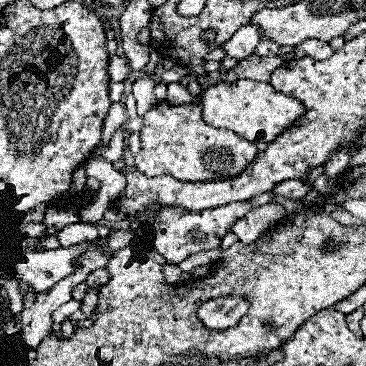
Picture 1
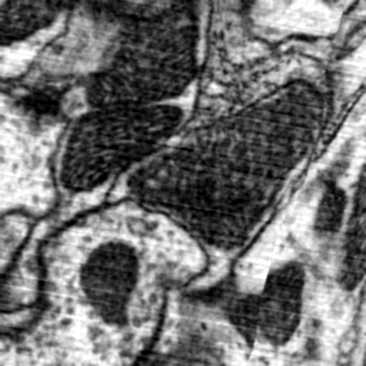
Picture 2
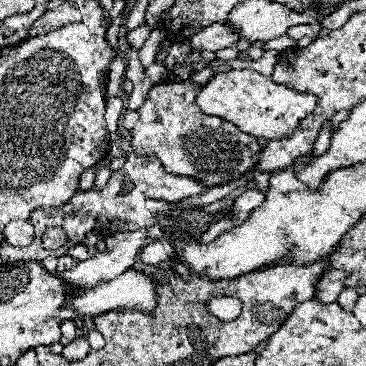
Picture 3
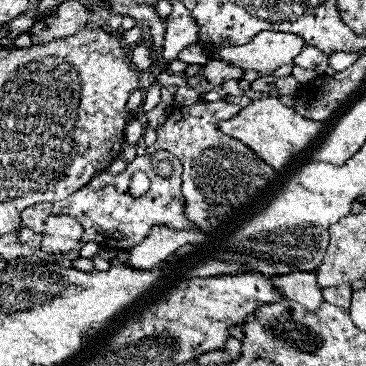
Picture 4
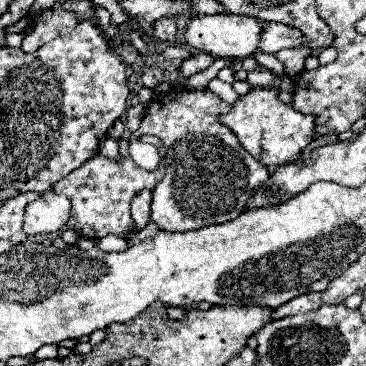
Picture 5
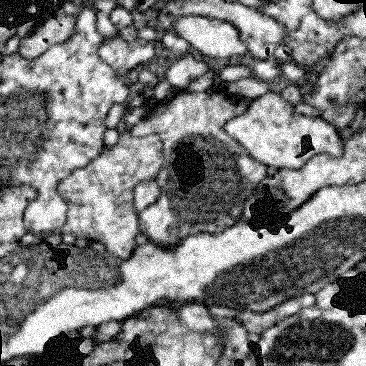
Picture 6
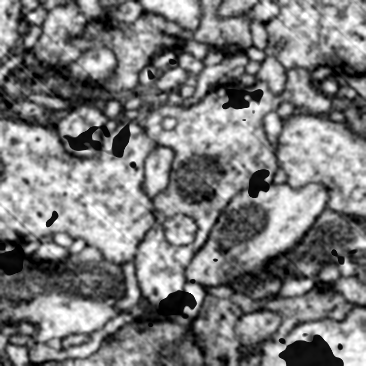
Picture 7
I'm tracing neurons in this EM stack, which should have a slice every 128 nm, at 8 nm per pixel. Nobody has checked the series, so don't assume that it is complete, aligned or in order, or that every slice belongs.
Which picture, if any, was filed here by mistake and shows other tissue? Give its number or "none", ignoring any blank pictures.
2

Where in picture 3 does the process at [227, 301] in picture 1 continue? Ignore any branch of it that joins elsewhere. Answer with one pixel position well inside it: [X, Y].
[228, 308]

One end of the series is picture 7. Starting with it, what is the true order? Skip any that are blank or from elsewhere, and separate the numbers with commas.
7, 6, 5, 4, 3, 1

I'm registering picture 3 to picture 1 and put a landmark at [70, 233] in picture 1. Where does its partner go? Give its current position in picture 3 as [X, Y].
[74, 246]

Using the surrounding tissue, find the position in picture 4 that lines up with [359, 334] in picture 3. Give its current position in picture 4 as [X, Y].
[358, 342]

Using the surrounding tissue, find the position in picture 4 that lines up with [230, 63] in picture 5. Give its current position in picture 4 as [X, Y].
[246, 78]

